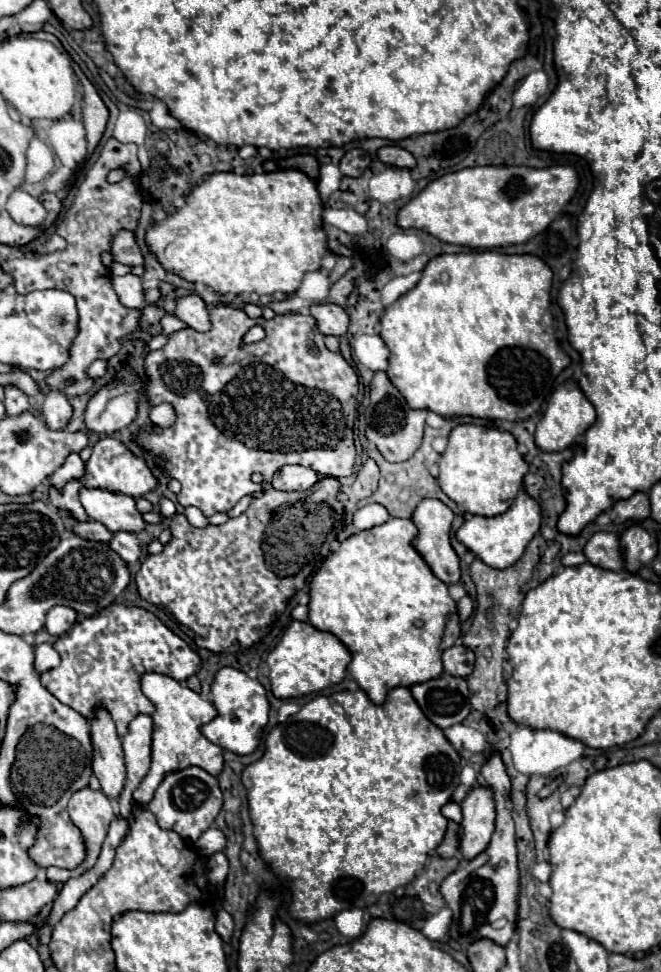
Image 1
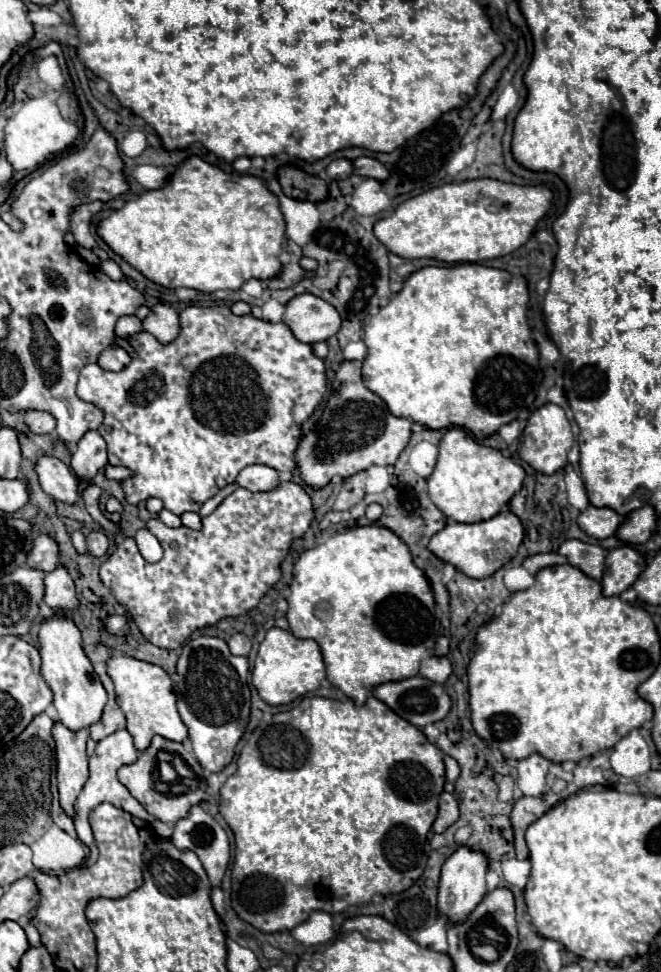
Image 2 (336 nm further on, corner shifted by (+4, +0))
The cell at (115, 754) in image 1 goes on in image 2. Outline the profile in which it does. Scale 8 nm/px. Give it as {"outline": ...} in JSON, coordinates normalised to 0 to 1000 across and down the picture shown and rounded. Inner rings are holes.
{"outline":[[[80,636],[65,640],[59,648],[59,671],[65,679],[62,693],[80,710],[80,726],[89,735],[89,743],[107,753],[120,753],[123,749],[138,749],[153,743],[162,712],[123,667],[123,652],[116,644],[104,636]]]}

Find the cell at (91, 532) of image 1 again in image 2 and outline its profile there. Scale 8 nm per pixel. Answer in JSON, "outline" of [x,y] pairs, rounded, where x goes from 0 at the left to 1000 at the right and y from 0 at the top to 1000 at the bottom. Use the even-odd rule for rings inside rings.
{"outline":[[[62,549],[59,553],[53,553],[53,562],[50,562],[47,570],[41,572],[41,580],[53,582],[59,586],[77,588],[92,580],[89,570],[92,570],[89,558],[71,549]]]}

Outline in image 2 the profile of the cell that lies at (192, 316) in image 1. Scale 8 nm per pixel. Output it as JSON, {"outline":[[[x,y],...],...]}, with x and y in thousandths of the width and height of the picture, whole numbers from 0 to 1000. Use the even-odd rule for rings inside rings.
{"outline":[[[238,313],[228,317],[228,323],[216,329],[216,337],[247,354],[262,352],[274,342],[271,321],[256,313]]]}

